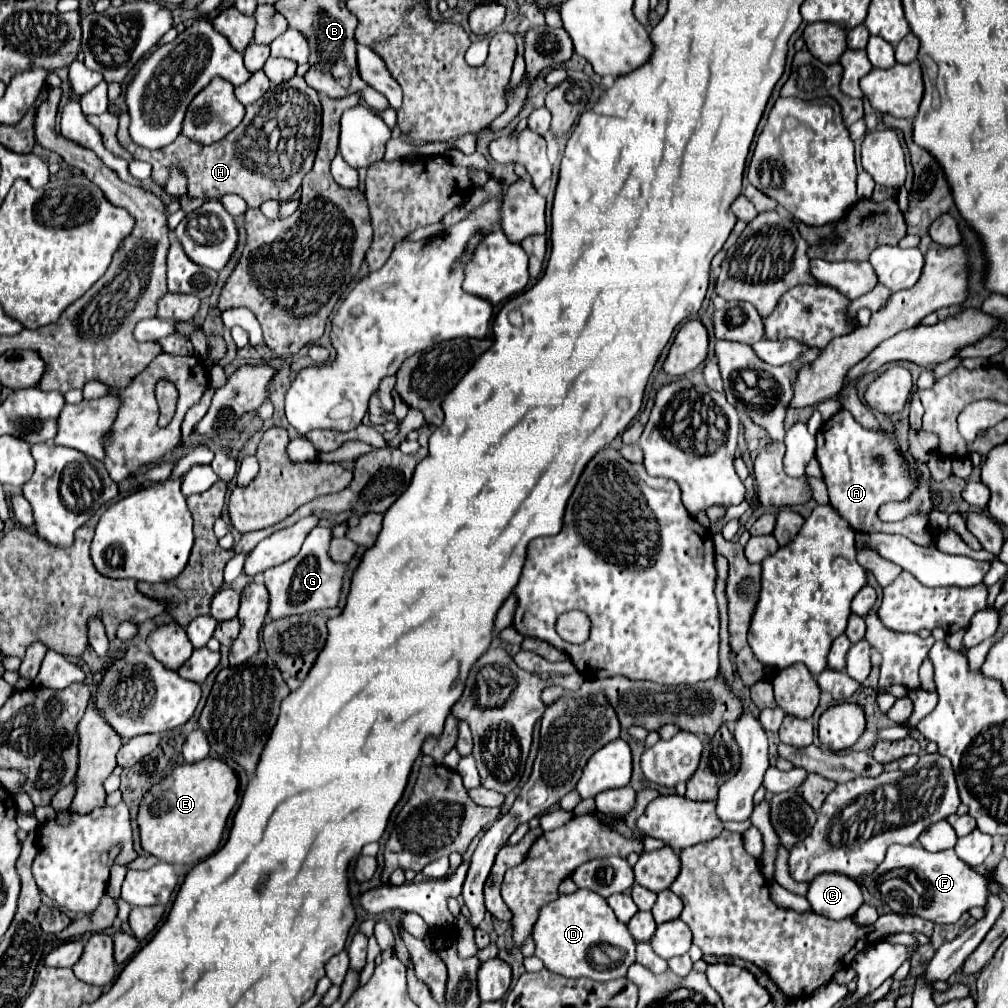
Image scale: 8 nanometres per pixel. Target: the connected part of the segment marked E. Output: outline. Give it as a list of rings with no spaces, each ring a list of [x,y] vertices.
[[[193,730],[183,744],[183,758],[187,764],[177,766],[141,798],[137,812],[141,848],[161,862],[197,864],[211,856],[221,842],[229,812],[237,804],[239,782],[225,762],[207,758],[207,754],[207,736],[201,730]]]

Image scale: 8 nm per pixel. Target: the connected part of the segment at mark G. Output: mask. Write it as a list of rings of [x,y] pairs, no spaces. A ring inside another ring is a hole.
[[[317,525],[317,528],[309,532],[309,536],[305,538],[303,548],[295,558],[263,572],[263,584],[269,590],[269,618],[275,620],[291,614],[303,614],[303,612],[337,606],[345,564],[335,564],[329,560],[327,556],[329,540],[331,540],[331,530]]]

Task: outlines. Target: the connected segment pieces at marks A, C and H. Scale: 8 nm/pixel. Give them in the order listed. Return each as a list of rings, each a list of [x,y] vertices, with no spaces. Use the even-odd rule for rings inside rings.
[[[839,410],[831,420],[823,422],[817,432],[817,460],[829,490],[829,502],[857,532],[891,532],[901,534],[915,544],[933,546],[937,536],[935,530],[931,530],[927,516],[913,514],[901,522],[881,522],[877,518],[877,508],[881,504],[905,500],[917,488],[917,482],[907,478],[905,460],[897,452],[897,446],[895,434],[865,430],[847,410]]]
[[[821,874],[809,884],[807,900],[815,914],[831,920],[845,920],[855,916],[863,904],[859,882],[843,874]]]
[[[293,76],[291,80],[271,88],[271,92],[263,96],[263,100],[249,104],[243,122],[233,132],[229,132],[223,140],[211,146],[201,146],[179,134],[167,148],[147,150],[133,144],[133,140],[127,134],[127,122],[129,116],[121,114],[117,140],[127,152],[131,152],[135,160],[151,162],[153,166],[151,180],[157,186],[165,188],[171,168],[181,168],[187,178],[187,196],[221,198],[225,194],[237,194],[247,202],[249,208],[259,208],[265,200],[277,200],[277,202],[289,200],[301,186],[303,176],[313,168],[313,160],[321,136],[321,104],[317,92],[309,88],[303,78]],[[291,138],[299,138],[297,150],[293,150]],[[281,152],[293,154],[291,160],[293,172],[289,174],[287,170],[287,176],[285,176],[285,160],[275,158],[275,154]]]

